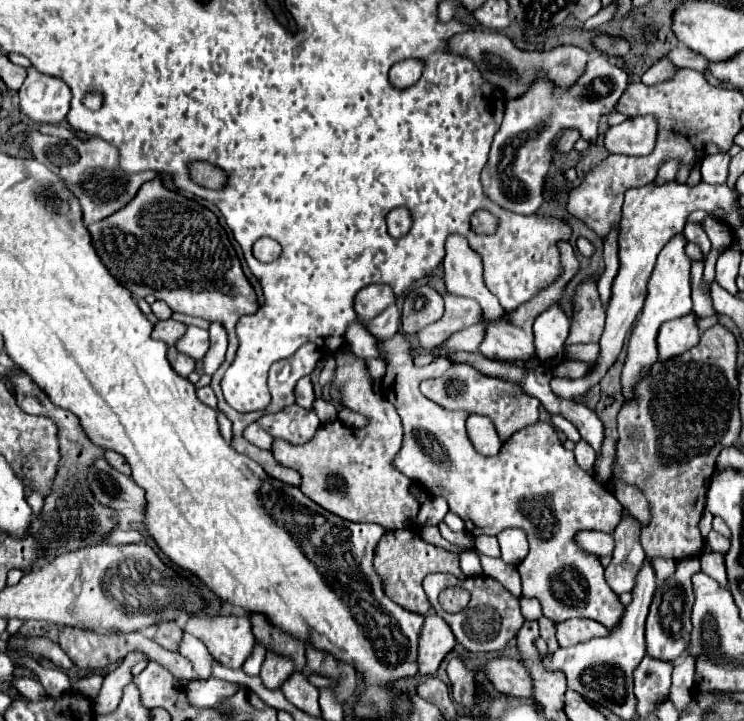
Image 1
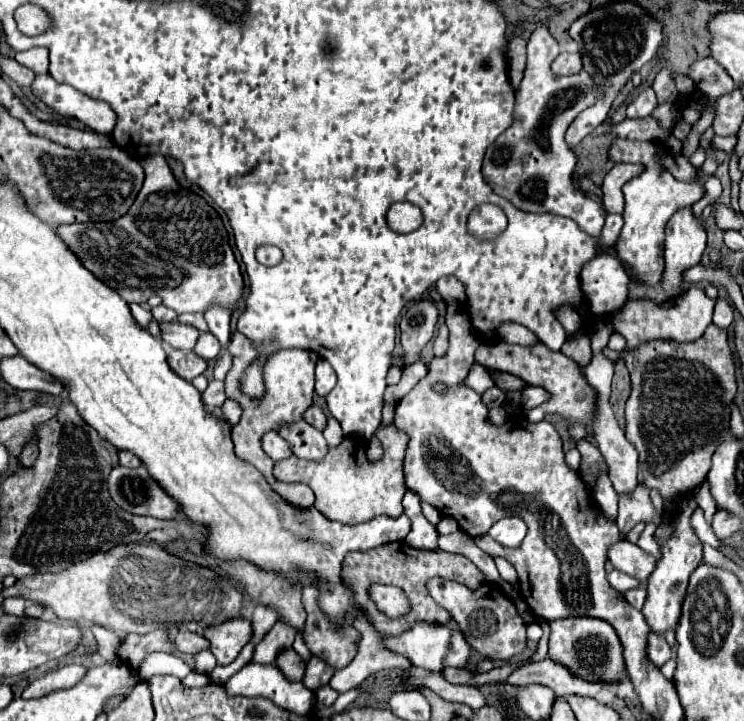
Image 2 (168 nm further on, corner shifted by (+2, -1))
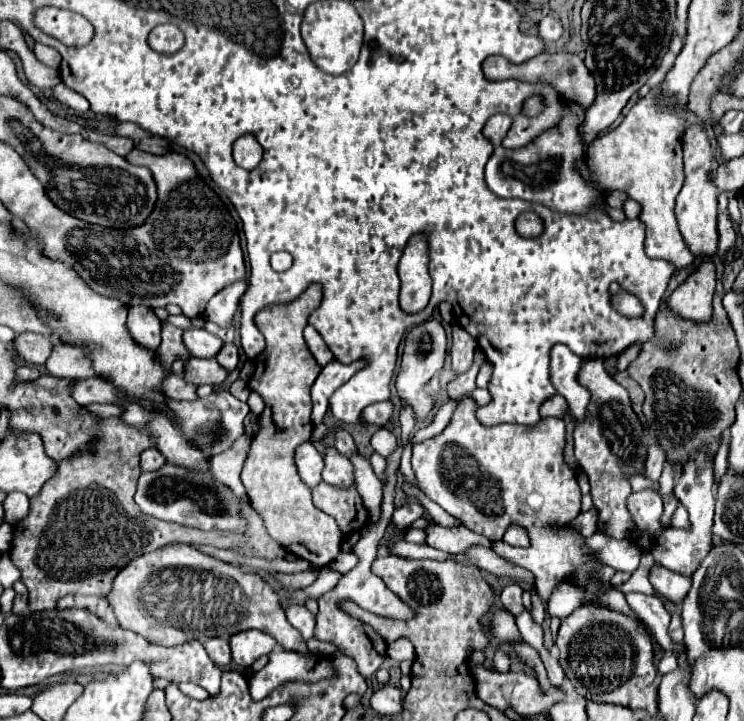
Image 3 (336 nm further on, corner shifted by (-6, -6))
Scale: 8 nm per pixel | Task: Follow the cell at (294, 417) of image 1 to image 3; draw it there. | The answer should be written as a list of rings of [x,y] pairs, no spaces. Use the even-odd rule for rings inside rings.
[[[328,449],[324,455],[324,481],[336,489],[350,489],[356,487],[354,465],[350,459],[344,459],[336,449]]]

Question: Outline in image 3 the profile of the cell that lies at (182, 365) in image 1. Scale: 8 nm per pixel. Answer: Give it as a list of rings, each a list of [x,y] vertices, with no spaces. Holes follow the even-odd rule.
[[[192,357],[188,363],[186,363],[186,371],[184,371],[184,379],[186,383],[192,383],[192,385],[214,385],[218,387],[220,383],[224,383],[228,371],[214,359],[198,359],[198,357]]]

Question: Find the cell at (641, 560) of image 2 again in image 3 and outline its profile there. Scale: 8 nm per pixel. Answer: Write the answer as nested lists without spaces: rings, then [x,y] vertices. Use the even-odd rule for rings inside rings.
[[[660,565],[652,567],[650,583],[658,593],[662,593],[672,603],[682,603],[690,591],[690,587],[692,587],[692,579],[688,575],[674,573],[674,571],[660,567]]]

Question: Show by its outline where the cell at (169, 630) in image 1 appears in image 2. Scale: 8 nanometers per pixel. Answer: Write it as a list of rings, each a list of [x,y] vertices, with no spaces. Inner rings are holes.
[[[182,630],[176,634],[176,644],[174,644],[174,652],[180,654],[196,654],[200,650],[208,648],[208,642],[204,636],[198,636],[196,632],[190,630]]]

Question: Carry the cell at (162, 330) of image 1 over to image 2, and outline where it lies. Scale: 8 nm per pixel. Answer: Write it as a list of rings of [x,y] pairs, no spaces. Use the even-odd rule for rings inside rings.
[[[162,322],[160,324],[160,330],[162,330],[162,340],[176,348],[176,350],[192,350],[194,344],[196,344],[196,338],[198,338],[198,330],[188,326],[188,324],[180,324],[180,322]]]

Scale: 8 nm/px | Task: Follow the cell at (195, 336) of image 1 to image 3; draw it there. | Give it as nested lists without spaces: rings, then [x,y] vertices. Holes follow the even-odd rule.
[[[226,343],[226,345],[222,347],[222,351],[216,355],[216,359],[218,359],[218,363],[220,363],[226,371],[234,371],[236,365],[238,365],[238,361],[240,361],[240,355],[238,355],[236,345],[234,345],[234,343]]]

